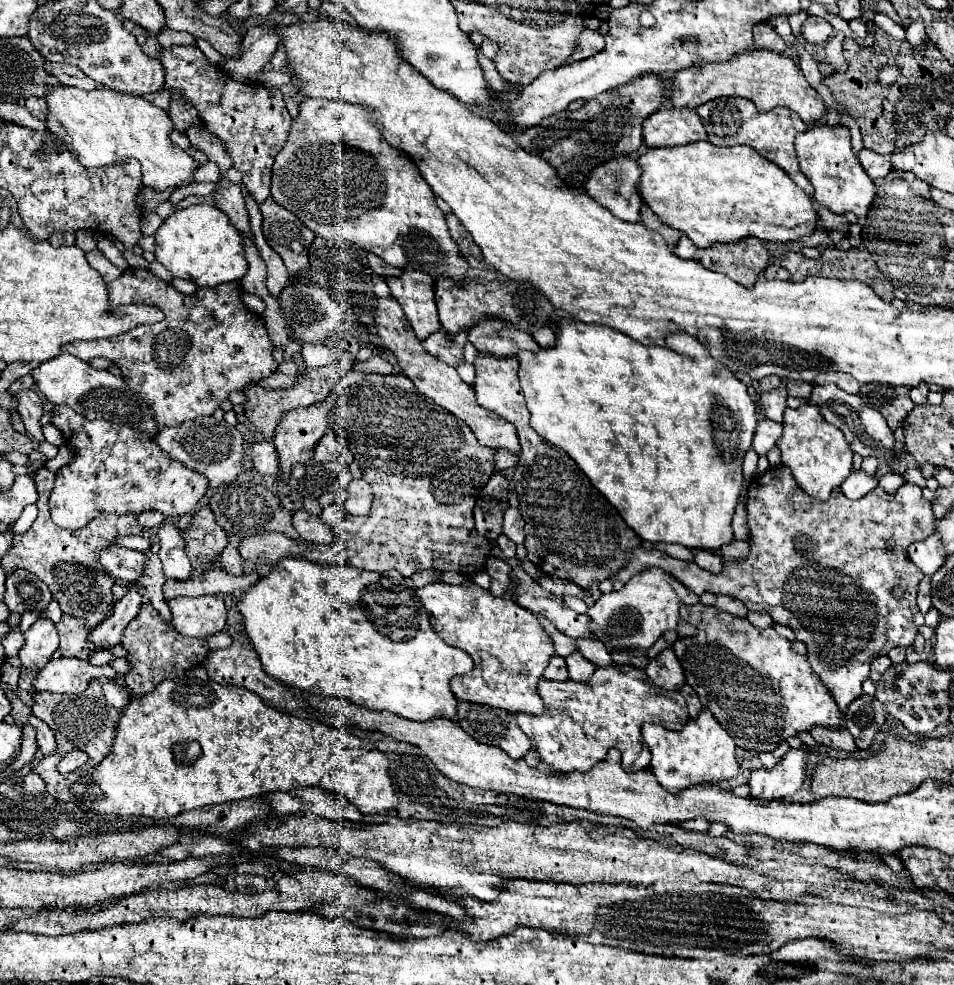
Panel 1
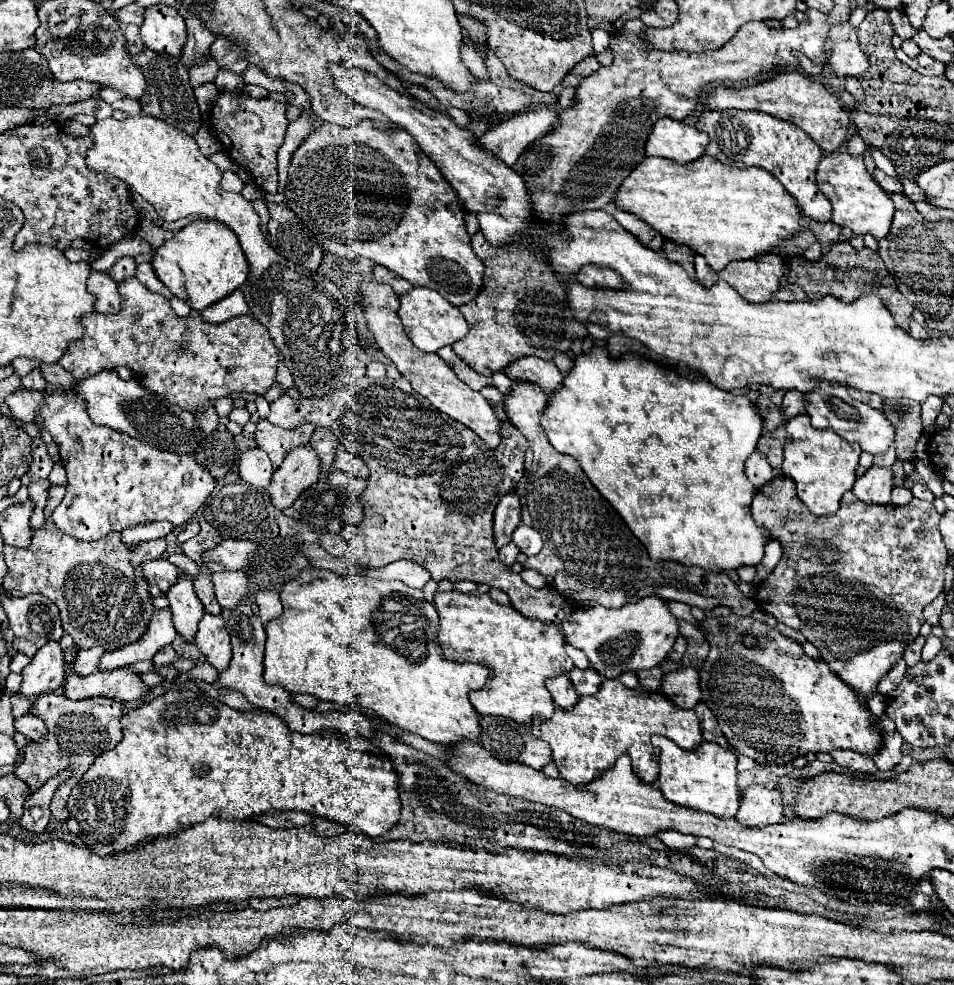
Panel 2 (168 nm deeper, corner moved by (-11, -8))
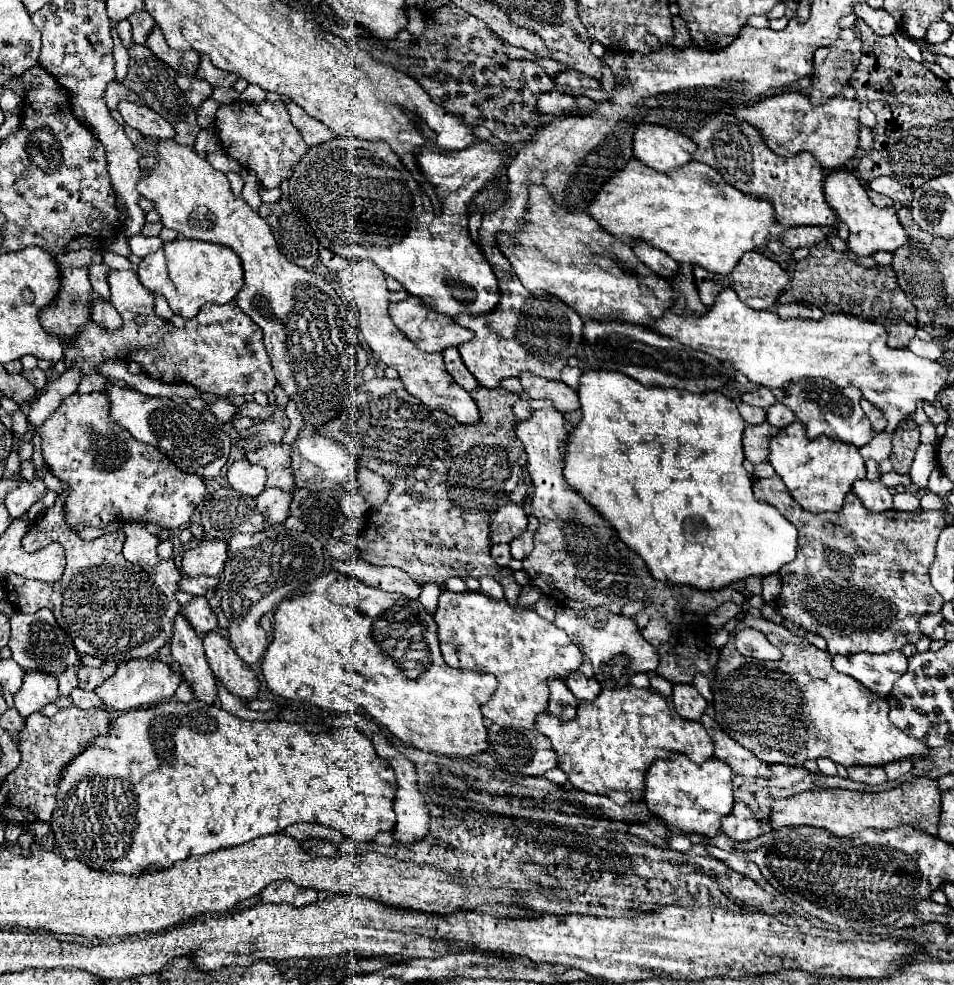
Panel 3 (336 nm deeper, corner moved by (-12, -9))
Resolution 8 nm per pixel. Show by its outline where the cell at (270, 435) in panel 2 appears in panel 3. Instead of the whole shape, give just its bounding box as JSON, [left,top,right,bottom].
[246,443,296,493]

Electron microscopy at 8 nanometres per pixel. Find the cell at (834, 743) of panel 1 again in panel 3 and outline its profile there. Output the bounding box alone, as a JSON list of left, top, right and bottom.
[848,767,888,785]

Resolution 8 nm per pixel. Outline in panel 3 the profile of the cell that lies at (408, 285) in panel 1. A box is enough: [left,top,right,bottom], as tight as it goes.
[390,297,474,353]

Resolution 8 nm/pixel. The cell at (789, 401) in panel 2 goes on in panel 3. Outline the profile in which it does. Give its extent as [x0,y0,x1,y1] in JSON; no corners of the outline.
[766,403,796,429]

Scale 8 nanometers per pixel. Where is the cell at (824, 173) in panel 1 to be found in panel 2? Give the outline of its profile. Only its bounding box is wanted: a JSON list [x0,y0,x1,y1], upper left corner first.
[817,152,895,240]

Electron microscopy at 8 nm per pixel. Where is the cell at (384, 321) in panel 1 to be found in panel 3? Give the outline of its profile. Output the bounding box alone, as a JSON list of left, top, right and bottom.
[337,260,480,425]

